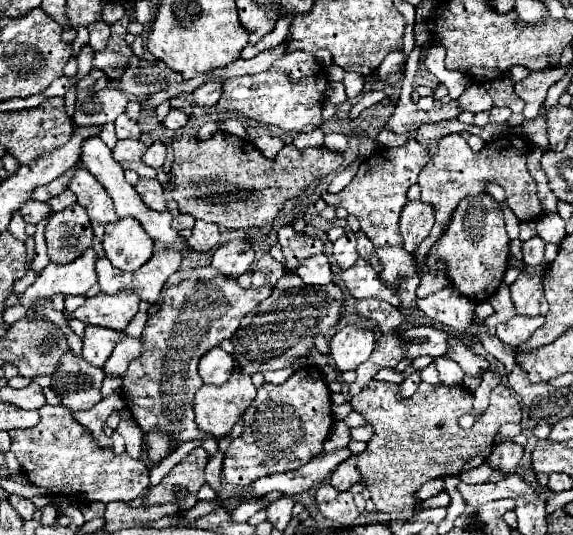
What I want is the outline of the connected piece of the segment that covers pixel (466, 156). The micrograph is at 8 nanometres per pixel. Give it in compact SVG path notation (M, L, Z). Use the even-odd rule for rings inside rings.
M448 134L440 138L436 156L430 160L430 164L426 164L426 168L422 168L418 176L418 184L422 190L422 202L428 202L430 206L434 206L434 214L436 214L436 224L430 230L430 236L414 252L418 274L420 274L422 262L426 260L428 250L440 238L446 222L452 218L452 212L460 204L460 200L464 200L466 196L474 196L474 194L486 194L488 182L496 182L498 186L506 190L506 204L508 208L512 208L518 220L532 222L540 216L542 204L536 194L534 178L528 174L526 156L528 156L526 140L520 136L512 136L512 134L488 142L480 152L474 152L460 134Z

